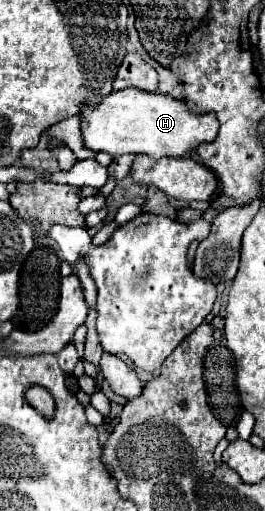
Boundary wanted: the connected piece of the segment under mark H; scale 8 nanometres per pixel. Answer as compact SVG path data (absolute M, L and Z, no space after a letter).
M125 88L119 92L111 92L101 98L99 104L81 104L81 136L85 148L93 152L107 152L111 156L123 154L145 154L153 160L163 156L187 156L201 142L211 142L217 134L217 118L215 114L193 114L179 100L143 92L137 88Z

